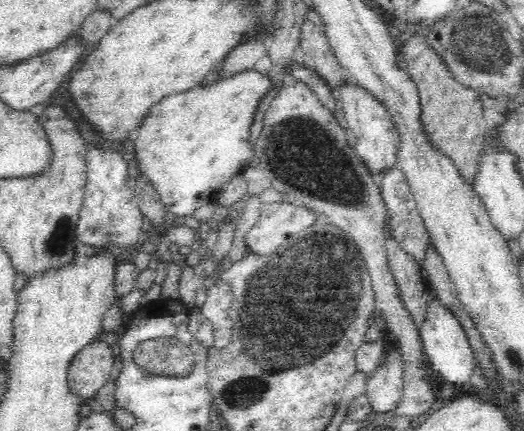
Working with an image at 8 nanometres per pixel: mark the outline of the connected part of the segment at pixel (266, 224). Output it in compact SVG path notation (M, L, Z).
M272 202L260 205L260 218L245 233L247 250L264 256L276 250L282 242L302 230L312 228L316 214L294 202Z

